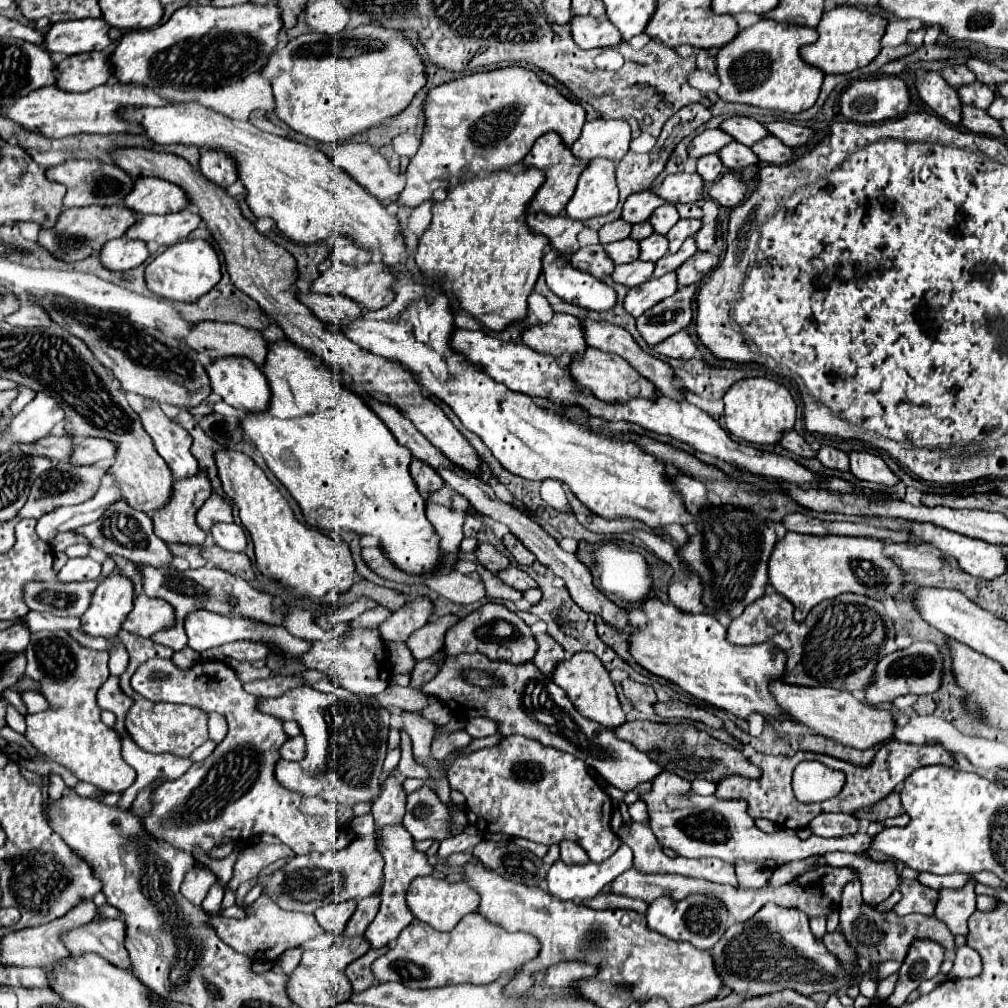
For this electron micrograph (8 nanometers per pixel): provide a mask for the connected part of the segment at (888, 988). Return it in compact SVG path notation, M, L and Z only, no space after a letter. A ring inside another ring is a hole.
M897 973L891 975L889 979L885 979L883 983L879 983L877 987L877 997L878 999L873 1001L873 1004L879 1004L881 1000L886 999L893 993L893 987L895 987L895 981L897 981Z

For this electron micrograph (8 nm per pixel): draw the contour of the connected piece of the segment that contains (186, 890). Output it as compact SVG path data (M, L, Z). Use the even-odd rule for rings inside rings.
M193 867L187 875L185 875L185 881L181 885L181 895L191 901L193 905L201 905L201 901L205 899L211 883L215 881L215 875L201 869L201 867Z

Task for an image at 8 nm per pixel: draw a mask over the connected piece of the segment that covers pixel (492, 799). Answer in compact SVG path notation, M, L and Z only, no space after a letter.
M509 735L497 747L455 753L447 769L451 789L465 795L469 825L487 833L507 833L543 845L563 839L577 841L593 863L607 861L621 839L611 829L613 801L587 773L587 765L571 753L561 753L539 741Z

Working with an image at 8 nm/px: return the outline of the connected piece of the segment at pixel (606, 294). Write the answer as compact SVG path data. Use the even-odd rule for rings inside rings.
M549 245L543 253L543 273L549 289L571 305L593 311L609 311L617 301L613 287L589 273L573 269L569 259L557 255Z

